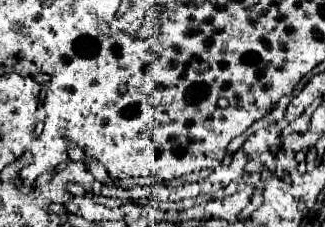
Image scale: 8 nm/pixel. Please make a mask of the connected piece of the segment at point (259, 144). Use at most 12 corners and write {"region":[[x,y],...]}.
{"region":[[271,124],[254,133],[241,147],[260,157],[280,143],[281,129]]}

